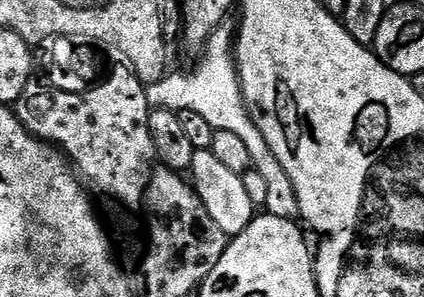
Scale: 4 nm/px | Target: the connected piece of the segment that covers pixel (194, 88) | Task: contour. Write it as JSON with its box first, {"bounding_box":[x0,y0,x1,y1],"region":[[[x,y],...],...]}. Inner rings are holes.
{"bounding_box":[147,27,300,218],"region":[[[228,27],[215,29],[208,37],[208,43],[204,46],[204,52],[199,58],[200,66],[193,73],[176,73],[165,76],[164,80],[147,86],[149,106],[158,109],[171,109],[177,113],[182,111],[195,111],[202,115],[206,123],[210,123],[213,131],[231,131],[246,143],[246,151],[250,151],[252,169],[262,175],[266,183],[266,201],[263,208],[276,217],[295,218],[300,212],[296,202],[296,192],[290,183],[290,175],[282,171],[278,159],[270,151],[262,131],[248,116],[248,110],[244,108],[244,96],[240,90],[238,80],[238,66],[234,60],[234,33]]]}

